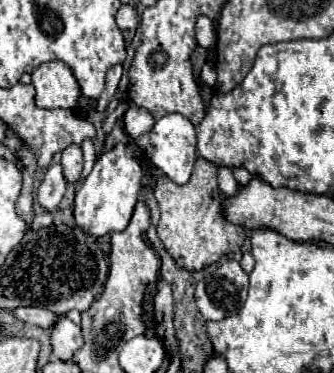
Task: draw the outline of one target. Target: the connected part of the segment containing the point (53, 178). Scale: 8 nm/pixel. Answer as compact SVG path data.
M53 163L47 173L45 173L45 179L37 191L37 199L41 203L43 209L47 211L57 211L59 207L59 201L63 199L63 193L65 193L65 187L67 187L67 181L63 177L63 167L59 163Z

